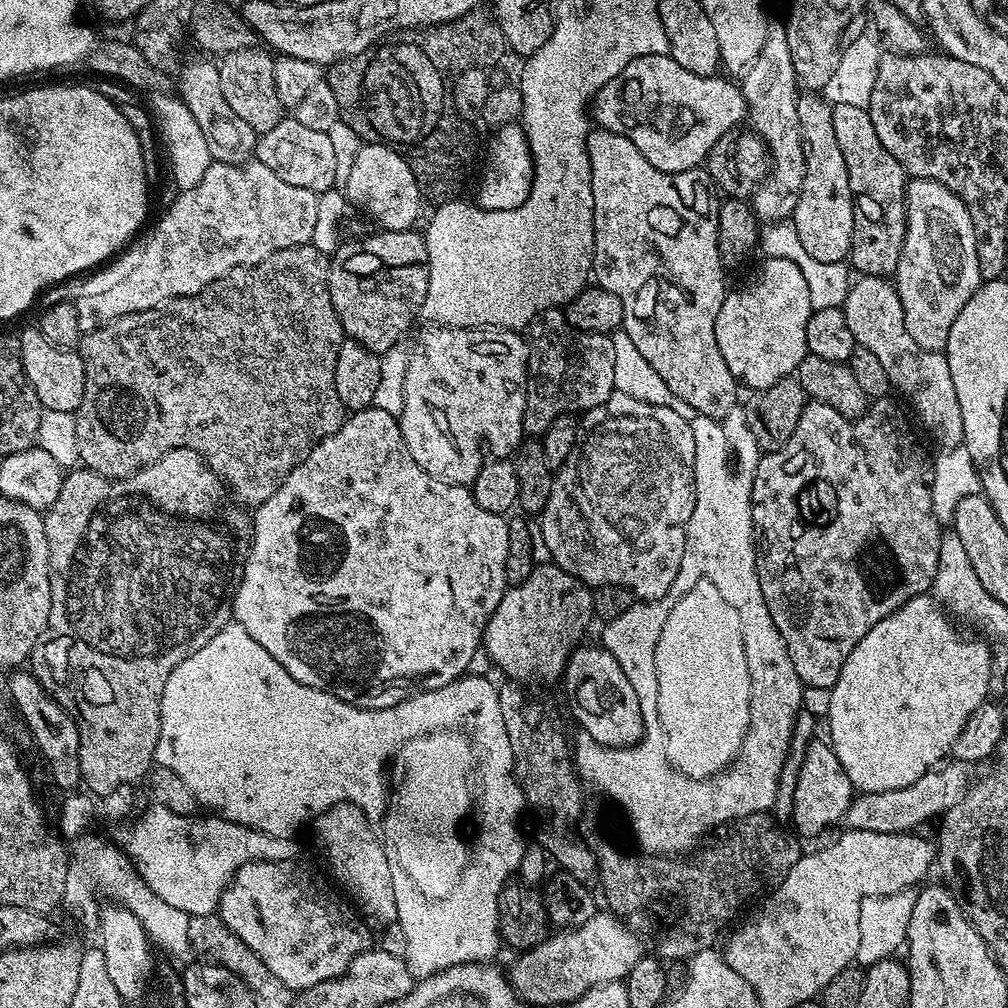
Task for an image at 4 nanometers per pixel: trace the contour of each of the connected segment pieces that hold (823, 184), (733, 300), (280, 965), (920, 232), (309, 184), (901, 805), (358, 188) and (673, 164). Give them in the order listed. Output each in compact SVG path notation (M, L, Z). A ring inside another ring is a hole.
M801 94L798 98L798 126L802 130L802 138L804 139L804 157L806 158L806 182L802 182L802 190L798 194L798 206L793 210L790 223L796 229L798 238L802 238L802 247L806 250L806 254L810 254L810 258L818 258L822 262L830 262L831 264L839 264L849 259L852 250L852 231L856 225L856 206L852 199L852 191L850 190L850 178L846 170L846 158L842 158L842 146L838 146L838 138L834 134L834 114L832 113L832 105L824 99L820 94Z
M767 258L764 265L756 272L756 277L745 288L736 288L727 293L722 302L722 310L718 310L718 318L714 322L714 338L718 338L718 350L722 350L722 358L726 358L726 366L730 366L730 374L748 390L759 390L774 386L774 382L787 380L795 373L796 368L809 355L806 346L806 322L810 322L813 309L810 306L810 289L806 286L806 278L802 270L790 262L790 258Z
M290 859L252 860L243 864L220 895L218 915L221 922L266 964L275 978L280 979L293 993L299 994L327 980L337 980L355 956L373 947L374 932L355 907L327 879L324 881L306 865L296 863L295 859Z
M909 179L904 205L906 234L894 283L898 298L902 298L906 330L910 330L914 342L918 342L922 350L943 352L950 338L950 326L954 326L954 318L962 314L962 306L970 302L982 283L976 227L962 198L942 186L942 182Z
M281 118L274 130L259 133L254 156L259 164L274 170L282 182L290 182L290 186L298 186L302 190L319 194L337 183L338 166L334 162L329 133L310 130L294 118Z
M953 759L951 763L937 766L932 771L922 774L918 782L902 786L902 790L860 792L853 795L852 805L846 809L843 823L854 830L870 830L874 834L898 834L912 832L927 820L935 821L943 817L944 813L950 810L950 806L954 806L958 798L965 796L974 783L973 765L957 759Z
M378 144L376 146L366 146L360 148L354 158L354 162L346 169L348 176L342 180L342 191L347 197L347 203L352 208L361 208L372 220L377 220L379 227L386 232L406 232L413 227L412 224L420 216L420 203L422 197L420 187L412 173L412 167L407 164L403 156L399 156L394 150Z
M643 56L634 58L606 86L597 90L590 104L590 112L595 123L607 132L622 134L642 150L642 158L663 172L685 172L701 167L707 161L710 150L722 134L732 128L741 127L748 114L748 103L743 87L732 78L723 75L699 76L690 74L683 66L678 66L674 58L667 56Z

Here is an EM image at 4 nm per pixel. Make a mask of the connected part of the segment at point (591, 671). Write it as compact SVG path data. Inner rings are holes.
M602 646L584 647L576 647L564 667L562 685L570 714L589 739L611 748L628 748L641 738L645 722L638 694L614 654Z

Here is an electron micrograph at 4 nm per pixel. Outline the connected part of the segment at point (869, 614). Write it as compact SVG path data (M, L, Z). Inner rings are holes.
M892 398L872 400L868 411L859 420L848 420L838 414L838 410L817 400L805 403L802 418L798 418L798 426L794 426L794 434L790 434L790 438L778 450L764 452L756 463L752 483L752 527L756 537L756 569L762 586L762 598L766 602L766 610L770 610L770 618L774 618L774 626L778 626L778 634L782 634L784 649L788 651L788 661L794 666L794 674L798 674L805 689L831 690L838 683L838 674L857 642L866 638L866 634L870 634L870 630L874 630L882 618L894 614L894 610L903 604L915 596L932 592L932 583L938 574L938 550L942 535L942 525L936 521L932 501L933 463L933 457L928 457L927 450L912 433L903 410Z

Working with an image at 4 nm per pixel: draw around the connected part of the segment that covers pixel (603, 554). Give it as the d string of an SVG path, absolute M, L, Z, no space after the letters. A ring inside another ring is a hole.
M613 395L611 400L604 404L599 404L597 408L592 408L588 412L583 413L582 419L579 421L578 427L580 429L580 438L576 441L574 450L570 450L570 454L566 458L566 462L560 468L555 469L552 477L552 485L550 486L550 498L546 498L546 506L543 512L539 513L538 520L540 520L540 532L538 528L538 536L544 539L544 548L549 552L551 563L557 564L562 570L566 570L566 574L570 574L574 578L578 578L584 584L597 588L598 586L622 586L626 590L630 590L633 597L637 601L643 602L645 600L660 600L668 594L670 586L674 586L674 578L678 578L678 570L682 566L682 554L684 553L684 543L686 542L686 530L690 522L690 514L694 514L694 502L696 501L696 487L694 486L694 434L692 433L692 425L686 418L676 414L674 410L668 409L666 406L651 405L648 402L636 401L634 398L623 395Z

